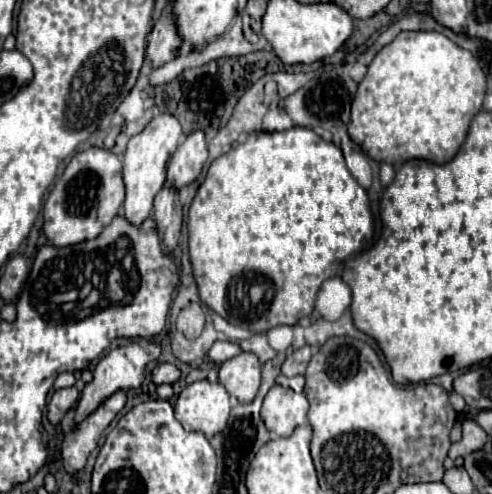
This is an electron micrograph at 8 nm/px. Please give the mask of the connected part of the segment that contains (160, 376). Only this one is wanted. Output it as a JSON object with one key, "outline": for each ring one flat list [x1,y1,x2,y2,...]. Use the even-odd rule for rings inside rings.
{"outline":[[158,363,152,369,152,381,154,385,162,385,162,383,176,383,180,379,180,371,170,365,170,363]]}

